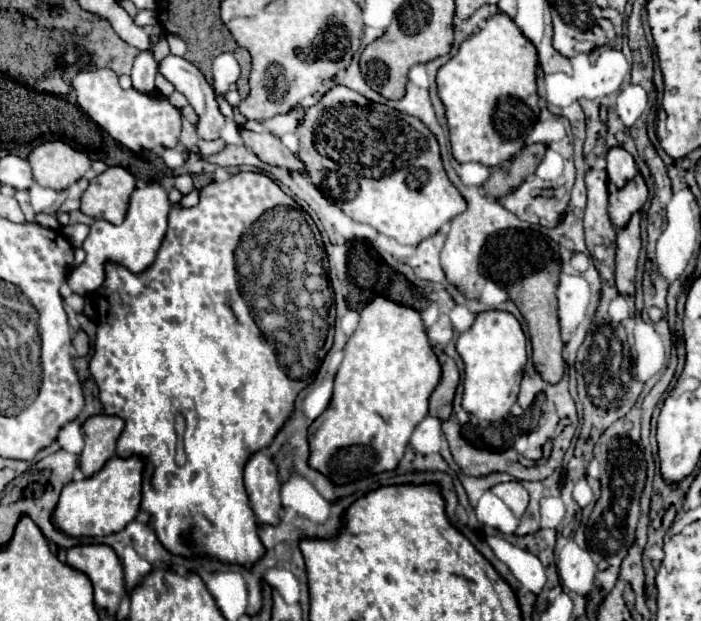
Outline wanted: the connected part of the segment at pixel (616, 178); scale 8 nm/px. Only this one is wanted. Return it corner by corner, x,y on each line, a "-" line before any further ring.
622,146
610,148
606,154
606,162
608,162
608,166
606,166
608,180
618,188
622,188
638,172
632,154
628,150
624,150

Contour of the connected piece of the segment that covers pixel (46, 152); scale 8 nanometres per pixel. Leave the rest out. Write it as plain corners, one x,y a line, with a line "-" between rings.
52,140
36,146
28,162
40,186
64,190
80,180
90,170
90,158
62,140

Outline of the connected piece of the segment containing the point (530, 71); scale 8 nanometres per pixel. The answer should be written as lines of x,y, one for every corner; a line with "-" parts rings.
498,12
480,26
478,34
472,34
468,40
464,40
460,44
458,54
438,70
436,76
438,94
446,106
452,154
458,162
480,162
494,168
504,164
526,144
526,136
538,122
540,114
536,66
538,66
538,52
534,44
522,34
522,30
508,14

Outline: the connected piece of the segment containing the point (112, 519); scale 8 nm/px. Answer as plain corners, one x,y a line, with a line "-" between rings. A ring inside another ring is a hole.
114,456
94,476
66,484
64,492
60,494
60,504
56,506
56,528
68,532
68,536
106,536
122,530
136,518
140,510
142,472
142,456

